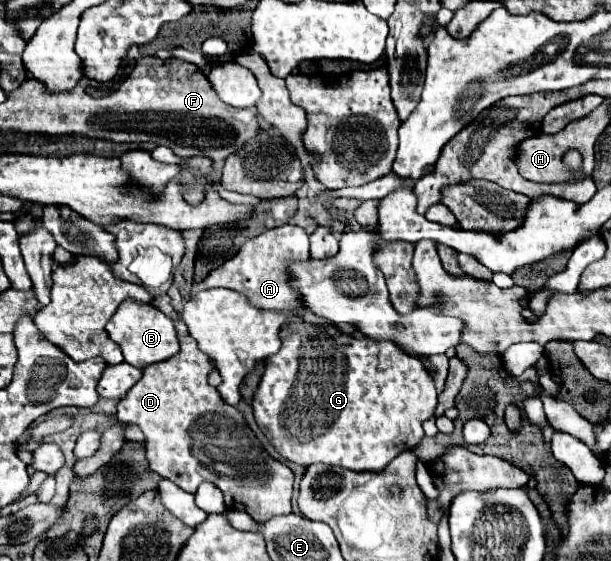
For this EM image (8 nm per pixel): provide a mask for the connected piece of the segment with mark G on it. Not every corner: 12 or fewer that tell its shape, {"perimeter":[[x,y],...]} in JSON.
{"perimeter":[[293,320],[257,426],[289,462],[379,472],[437,390],[393,342]]}

